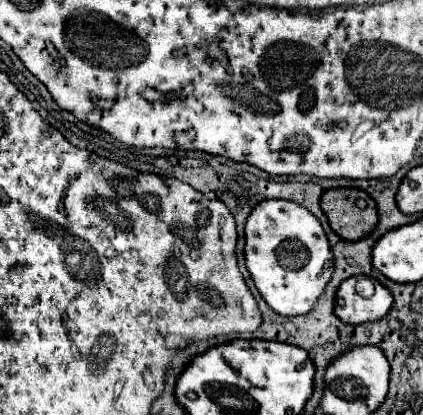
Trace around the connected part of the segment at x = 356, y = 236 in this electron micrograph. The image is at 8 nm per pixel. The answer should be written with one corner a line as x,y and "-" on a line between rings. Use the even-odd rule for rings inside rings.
328,189
322,197
322,211
330,227
346,241
364,239
378,223
376,201
362,189

